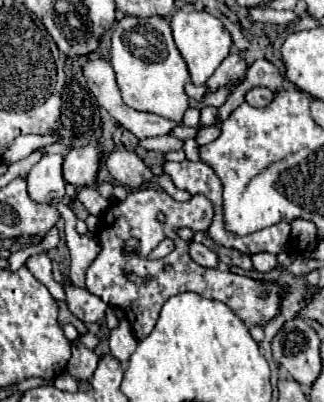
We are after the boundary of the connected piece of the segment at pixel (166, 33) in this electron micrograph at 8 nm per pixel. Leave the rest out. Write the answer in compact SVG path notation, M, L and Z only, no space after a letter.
M124 16L120 22L116 22L112 30L110 64L116 72L116 84L126 106L170 118L178 124L182 122L182 116L188 110L184 84L190 80L190 72L172 40L172 30L166 20L162 20L160 16L152 16L150 20Z

